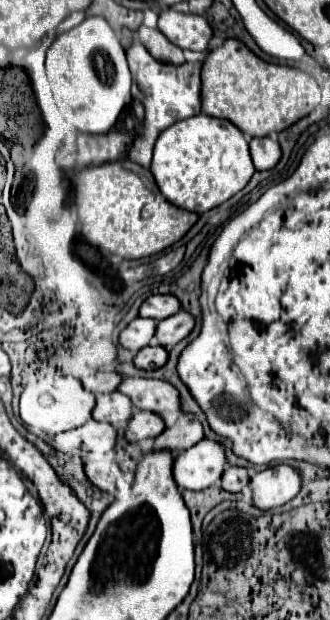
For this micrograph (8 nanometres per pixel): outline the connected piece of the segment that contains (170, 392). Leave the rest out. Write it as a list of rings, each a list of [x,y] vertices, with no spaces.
[[[125,378],[119,386],[119,392],[127,394],[135,408],[161,414],[167,424],[173,424],[181,414],[179,390],[165,380]]]

